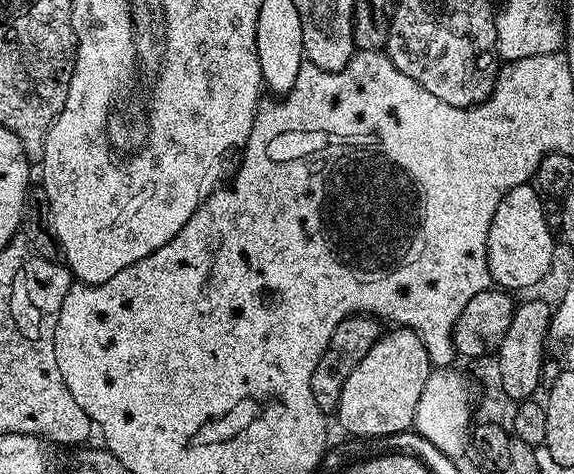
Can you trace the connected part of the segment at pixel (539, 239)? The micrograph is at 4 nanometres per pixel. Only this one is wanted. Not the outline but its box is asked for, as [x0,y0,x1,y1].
[486,183,556,290]

